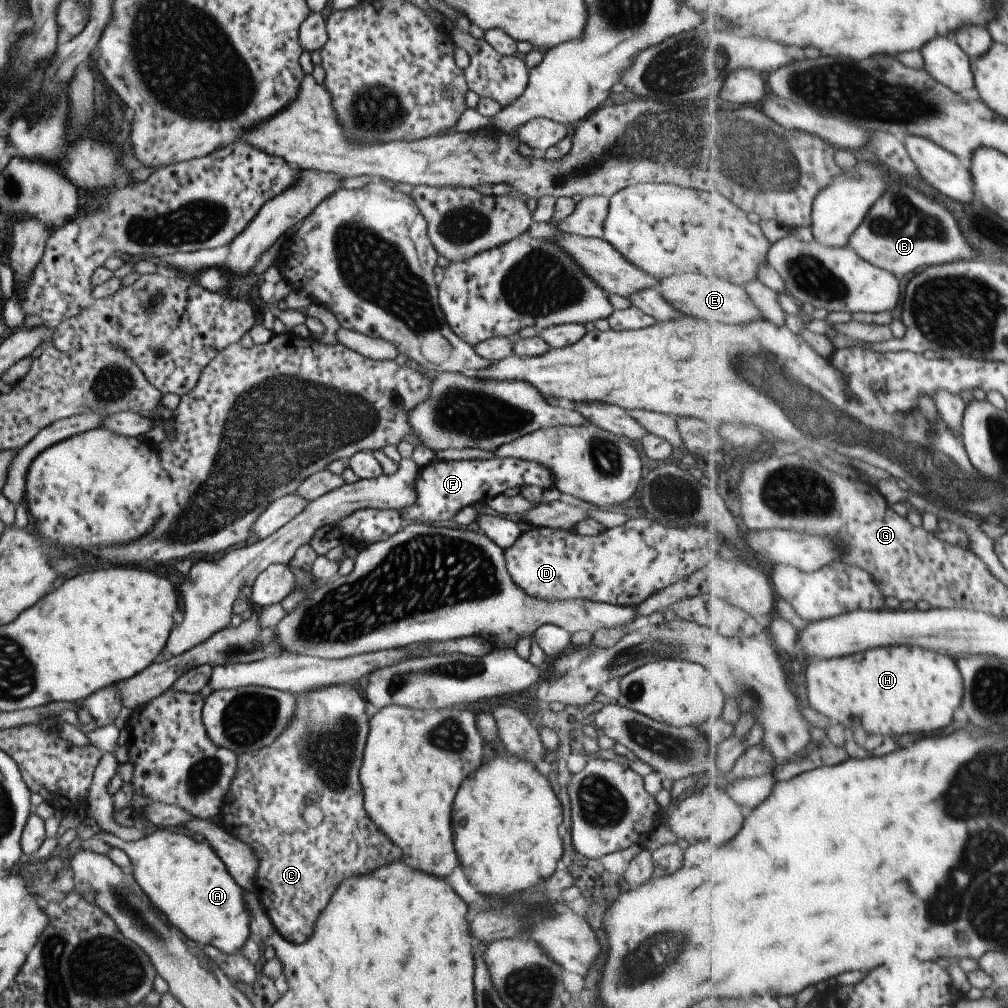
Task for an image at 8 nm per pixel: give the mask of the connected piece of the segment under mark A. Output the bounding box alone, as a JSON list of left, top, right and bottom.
[97,828,250,953]

